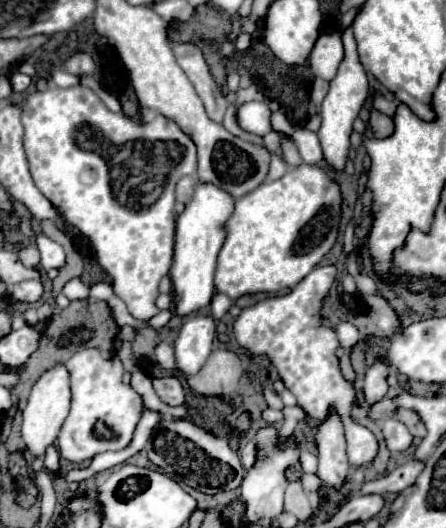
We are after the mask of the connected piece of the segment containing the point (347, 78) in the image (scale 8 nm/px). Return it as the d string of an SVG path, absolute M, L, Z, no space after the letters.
M347 26L341 30L341 40L343 40L343 48L345 48L345 56L343 62L339 66L337 76L329 82L329 92L321 102L321 128L317 132L321 148L323 148L323 158L325 162L335 170L335 172L343 172L345 170L345 162L349 158L349 136L351 136L351 126L353 120L357 118L361 106L365 104L367 96L369 96L369 80L367 80L367 72L359 60L357 54L357 42L353 36L353 26Z

